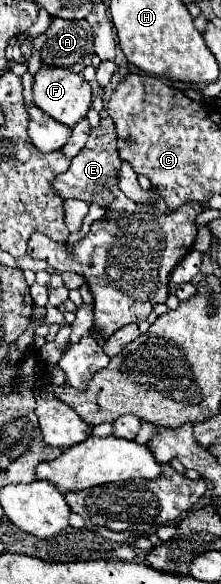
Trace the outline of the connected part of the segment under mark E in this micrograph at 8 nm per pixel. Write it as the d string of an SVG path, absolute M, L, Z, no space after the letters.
M109 117L101 119L97 127L89 129L87 143L79 151L79 155L71 159L69 169L53 179L55 193L63 201L81 199L85 203L97 203L97 205L105 207L107 213L111 213L111 215L119 215L121 217L121 215L135 213L137 205L129 197L125 197L125 193L119 189L117 175L119 175L119 169L121 169L121 159L117 155L115 143L117 143L117 137L115 137L115 129L113 129L113 121Z

